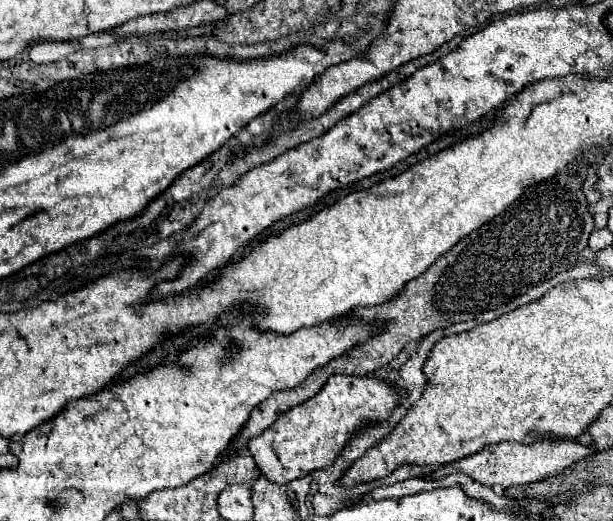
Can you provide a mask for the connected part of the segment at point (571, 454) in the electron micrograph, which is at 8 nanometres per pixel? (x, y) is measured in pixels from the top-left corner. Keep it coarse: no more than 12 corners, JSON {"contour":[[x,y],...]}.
{"contour":[[575,441],[489,445],[427,481],[465,473],[513,487],[561,473],[593,449]]}

